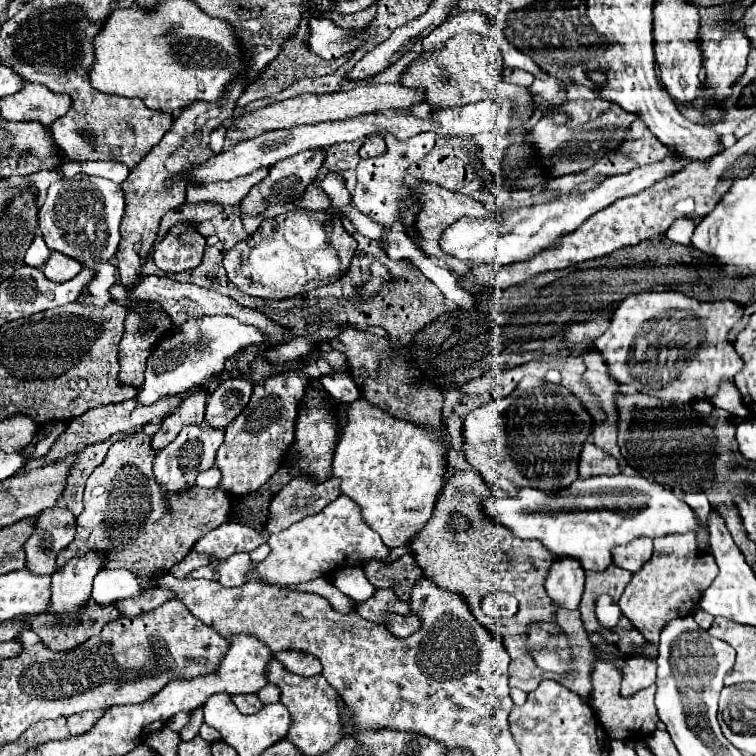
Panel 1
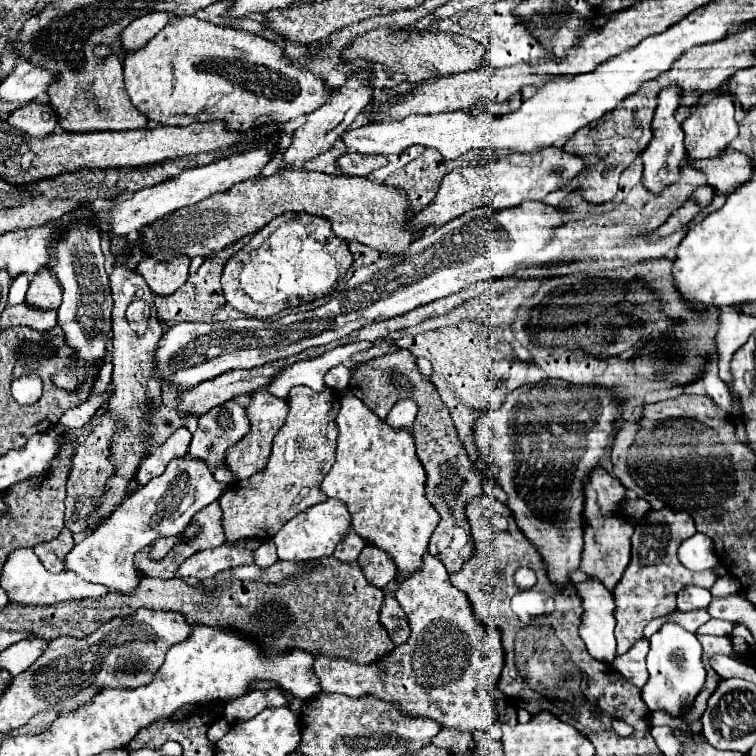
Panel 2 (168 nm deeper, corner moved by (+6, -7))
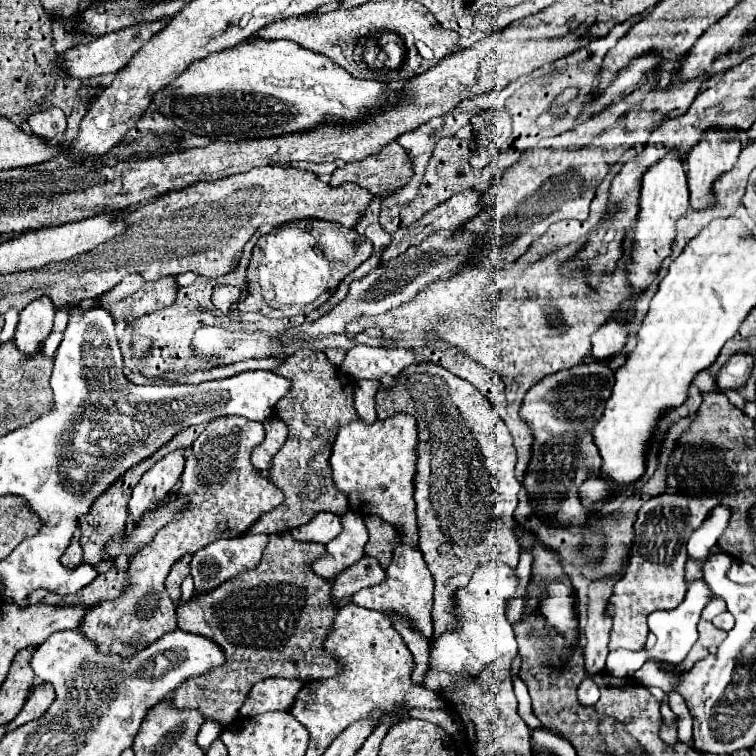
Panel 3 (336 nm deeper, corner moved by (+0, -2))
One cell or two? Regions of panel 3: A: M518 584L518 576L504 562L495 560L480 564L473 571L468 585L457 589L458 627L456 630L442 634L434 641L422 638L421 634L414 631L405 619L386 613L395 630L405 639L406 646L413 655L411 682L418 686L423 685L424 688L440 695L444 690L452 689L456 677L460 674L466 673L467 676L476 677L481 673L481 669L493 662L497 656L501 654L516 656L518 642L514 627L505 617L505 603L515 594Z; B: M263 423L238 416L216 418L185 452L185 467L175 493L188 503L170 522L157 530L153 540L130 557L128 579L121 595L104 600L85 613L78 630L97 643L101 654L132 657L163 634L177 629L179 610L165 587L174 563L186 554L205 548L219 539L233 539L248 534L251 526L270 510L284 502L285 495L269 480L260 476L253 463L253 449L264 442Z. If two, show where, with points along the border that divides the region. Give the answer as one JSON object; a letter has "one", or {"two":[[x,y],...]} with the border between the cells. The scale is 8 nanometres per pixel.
{"A":{"two":[[431,641],[429,643],[429,669],[424,675],[422,684]]},"B":"one"}

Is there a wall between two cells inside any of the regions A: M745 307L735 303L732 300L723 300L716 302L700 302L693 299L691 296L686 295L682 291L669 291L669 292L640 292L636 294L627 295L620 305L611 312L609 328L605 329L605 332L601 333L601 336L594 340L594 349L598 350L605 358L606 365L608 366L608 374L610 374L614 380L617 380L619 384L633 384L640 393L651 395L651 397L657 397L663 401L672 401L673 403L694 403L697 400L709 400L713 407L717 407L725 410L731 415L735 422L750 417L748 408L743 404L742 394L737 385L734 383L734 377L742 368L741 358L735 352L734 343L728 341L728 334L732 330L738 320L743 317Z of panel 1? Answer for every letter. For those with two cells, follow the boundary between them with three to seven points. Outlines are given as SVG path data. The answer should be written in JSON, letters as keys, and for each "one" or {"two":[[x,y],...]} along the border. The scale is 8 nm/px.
{"A":{"two":[[733,381],[724,381],[709,400]]}}

